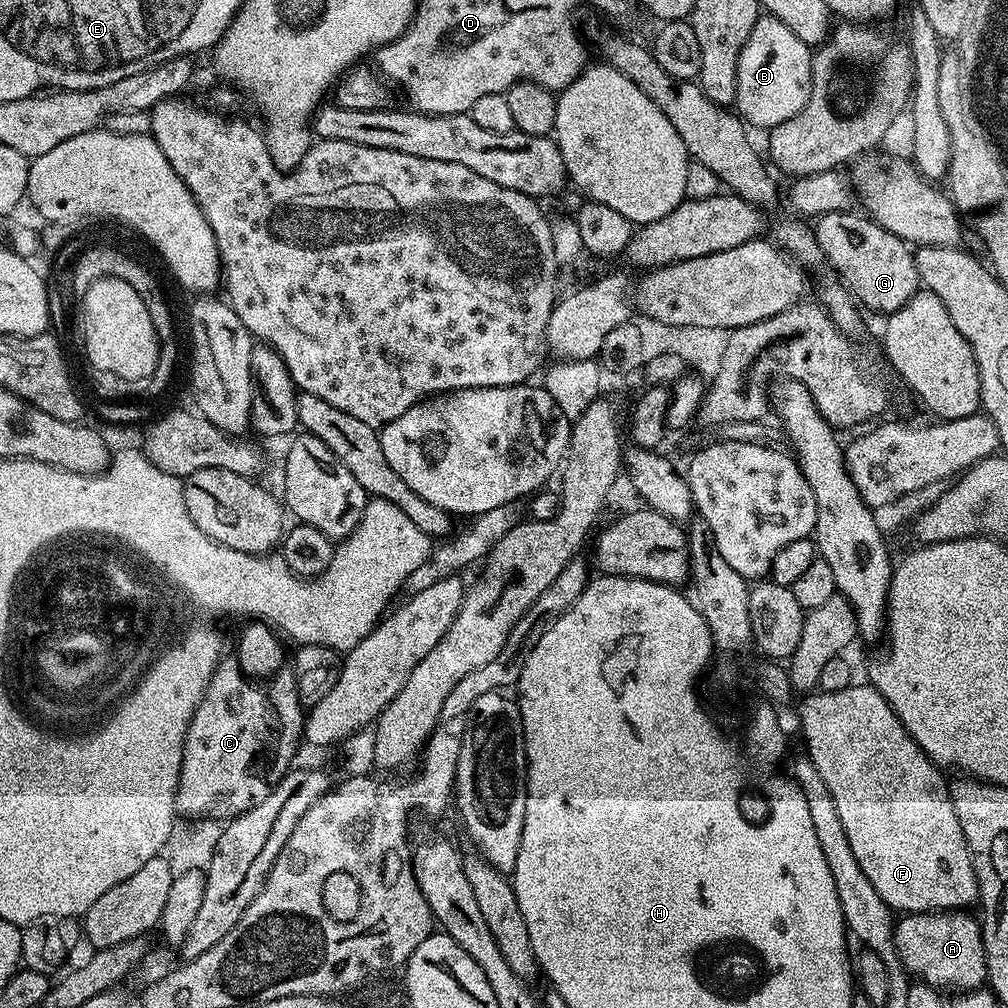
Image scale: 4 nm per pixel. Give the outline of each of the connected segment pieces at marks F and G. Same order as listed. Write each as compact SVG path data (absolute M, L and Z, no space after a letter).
M853 682L846 690L837 692L821 692L808 694L800 704L800 728L804 731L806 755L818 766L818 774L822 774L822 782L826 782L826 790L834 798L834 806L838 806L838 818L842 818L842 826L846 829L846 838L850 838L850 850L854 850L854 858L858 858L858 866L862 866L862 874L870 878L874 890L896 914L911 914L914 912L951 912L953 910L968 910L979 901L980 891L974 874L974 866L970 858L970 850L966 846L966 838L962 834L962 826L958 826L958 814L954 814L954 802L949 781L944 781L945 773L926 755L912 740L912 735L902 726L898 714L886 702L886 698L871 683Z
M855 211L847 212L826 212L823 216L815 221L814 231L818 246L824 251L824 259L830 265L841 284L852 293L853 297L865 309L869 308L872 312L884 312L891 314L896 312L912 296L915 296L920 288L920 279L917 274L917 264L915 253L904 240L899 239L896 235L890 234L881 224L867 215L859 214L855 216Z

